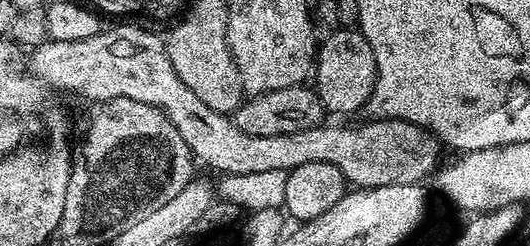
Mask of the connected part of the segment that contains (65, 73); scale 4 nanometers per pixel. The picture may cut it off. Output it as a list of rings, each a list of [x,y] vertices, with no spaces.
[[[117,23],[111,29],[102,29],[88,39],[55,40],[46,39],[29,55],[29,69],[33,76],[38,77],[46,88],[69,91],[81,97],[104,103],[115,98],[136,99],[139,102],[151,103],[159,107],[175,123],[175,129],[193,152],[194,158],[213,169],[218,169],[221,175],[248,175],[261,171],[283,171],[288,173],[295,167],[303,167],[303,163],[331,163],[343,171],[346,182],[358,190],[388,187],[391,184],[420,185],[430,175],[436,174],[442,164],[441,152],[443,146],[433,134],[418,125],[406,121],[386,121],[384,119],[366,120],[366,125],[329,125],[322,123],[314,129],[295,131],[287,135],[251,135],[240,129],[232,116],[211,111],[179,75],[175,75],[175,67],[171,67],[171,59],[165,50],[162,36],[153,32],[129,25],[133,23]]]

